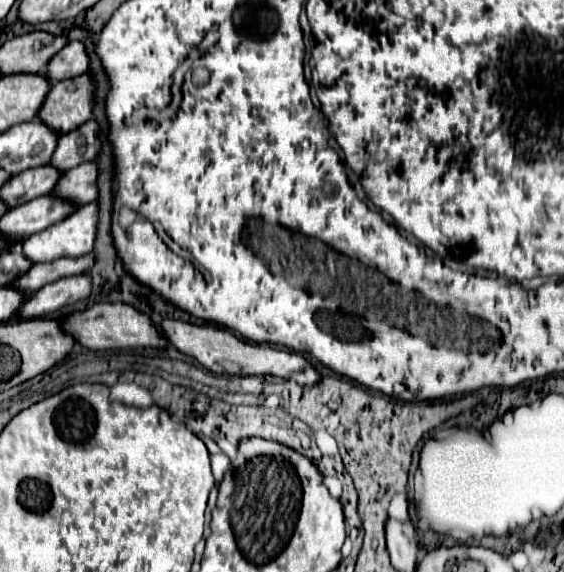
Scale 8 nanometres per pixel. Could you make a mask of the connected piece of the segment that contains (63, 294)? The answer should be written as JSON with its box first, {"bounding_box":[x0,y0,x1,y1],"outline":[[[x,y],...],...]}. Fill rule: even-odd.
{"bounding_box":[19,274,93,318],"outline":[[[87,274],[81,276],[65,276],[57,282],[43,286],[33,292],[31,298],[23,304],[19,318],[41,318],[45,314],[53,314],[63,306],[85,300],[93,290],[93,278]],[[41,312],[41,316],[39,316]]]}

